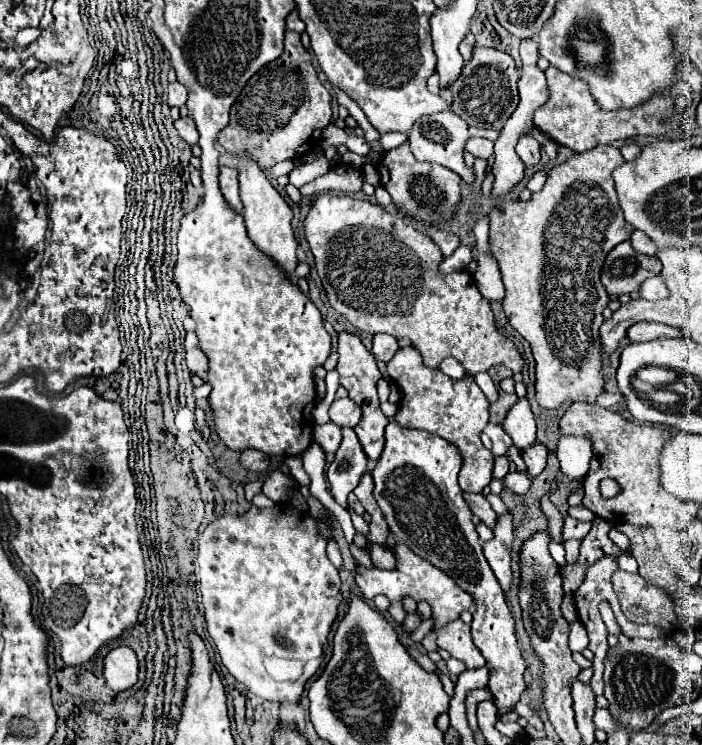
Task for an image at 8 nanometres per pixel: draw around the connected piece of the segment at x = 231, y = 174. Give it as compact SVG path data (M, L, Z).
M220 167L220 191L226 199L226 203L238 213L242 211L242 203L240 203L240 197L238 197L238 171L232 169L232 167Z

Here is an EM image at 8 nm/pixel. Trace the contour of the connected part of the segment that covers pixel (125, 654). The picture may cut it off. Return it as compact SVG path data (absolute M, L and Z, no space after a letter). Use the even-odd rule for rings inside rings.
M114 647L104 657L104 679L110 689L126 691L138 679L138 659L130 647Z

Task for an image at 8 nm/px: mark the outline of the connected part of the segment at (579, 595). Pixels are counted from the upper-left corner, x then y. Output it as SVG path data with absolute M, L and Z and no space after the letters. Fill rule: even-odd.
M608 555L608 557L602 557L598 559L594 565L590 565L586 569L586 579L584 583L580 585L580 589L576 591L576 609L578 609L578 617L580 621L584 623L586 631L588 631L588 637L590 637L590 645L588 649L594 653L594 659L592 659L592 669L594 669L594 675L592 675L592 681L590 681L590 687L594 689L596 695L604 695L604 681L602 681L602 671L604 671L604 659L606 659L606 651L608 651L608 643L606 643L606 637L608 637L608 631L606 631L606 625L600 617L600 611L598 611L598 605L602 601L608 601L614 615L616 615L616 621L618 625L624 629L624 627L630 627L630 637L644 637L644 639L656 639L656 637L662 637L664 631L658 629L658 627L652 627L652 625L636 625L636 623L630 623L624 613L620 611L620 603L618 599L614 597L614 591L612 591L612 583L610 583L610 577L612 573L618 569L616 565L616 557L614 555Z

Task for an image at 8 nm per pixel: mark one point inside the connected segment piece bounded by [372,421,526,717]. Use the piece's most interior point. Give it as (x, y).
(416, 485)

